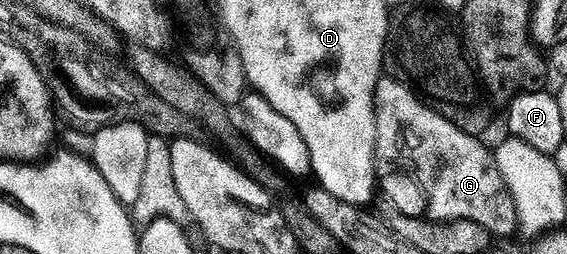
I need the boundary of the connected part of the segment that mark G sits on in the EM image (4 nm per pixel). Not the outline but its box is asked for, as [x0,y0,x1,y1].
[373,74,519,237]

